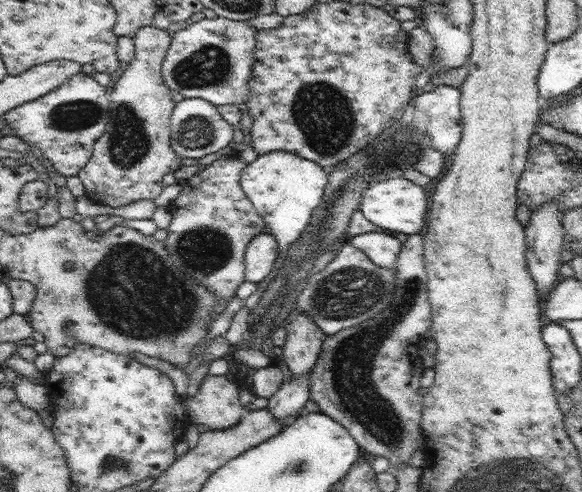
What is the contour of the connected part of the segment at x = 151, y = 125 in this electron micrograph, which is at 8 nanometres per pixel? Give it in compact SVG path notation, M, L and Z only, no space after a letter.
M150 24L138 29L132 38L135 56L125 70L116 75L113 82L110 118L104 134L96 141L87 165L77 174L85 186L85 195L88 198L100 204L110 205L114 209L140 199L156 199L164 187L163 177L166 174L174 174L183 164L183 159L174 152L170 144L170 117L175 102L170 87L162 79L162 64L172 41L171 34Z

